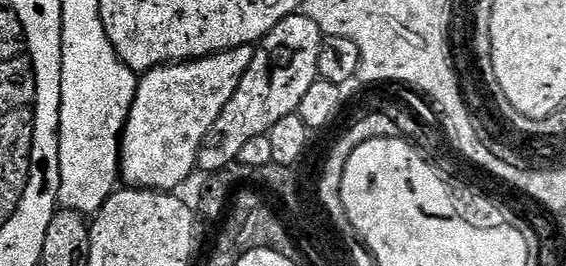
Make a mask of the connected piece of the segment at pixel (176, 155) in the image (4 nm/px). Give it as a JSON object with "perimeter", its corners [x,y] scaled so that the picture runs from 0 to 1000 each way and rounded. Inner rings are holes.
{"perimeter":[[[443,169],[396,184],[390,199],[373,199],[348,229],[313,229],[302,244],[281,244],[246,293],[240,372],[219,470],[219,508],[212,538],[212,662],[217,692],[244,711],[316,714],[316,695],[350,635],[353,556],[392,402],[406,387],[413,342],[428,312],[428,282],[442,252],[452,184]]]}

